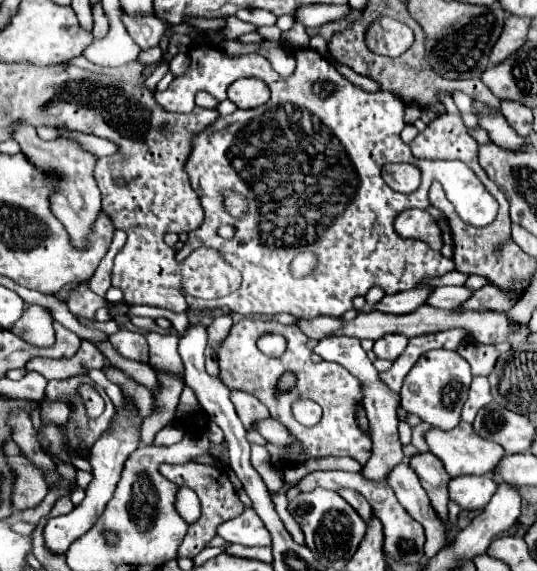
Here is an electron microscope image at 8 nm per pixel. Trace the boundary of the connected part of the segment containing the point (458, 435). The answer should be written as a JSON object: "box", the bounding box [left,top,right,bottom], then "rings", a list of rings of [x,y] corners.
{"box":[426,422,504,478],"rings":[[[460,422],[454,430],[438,430],[438,428],[430,428],[426,434],[426,444],[430,448],[430,452],[434,456],[438,456],[446,468],[446,472],[454,478],[454,476],[464,476],[464,474],[490,474],[496,464],[500,462],[500,458],[504,456],[502,446],[482,440],[478,438],[478,434],[474,434],[470,424]]]}

